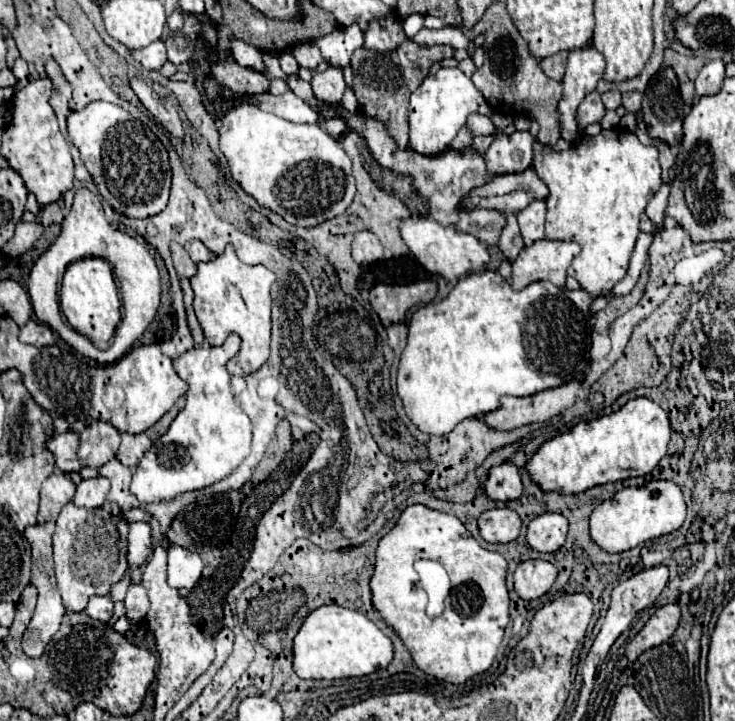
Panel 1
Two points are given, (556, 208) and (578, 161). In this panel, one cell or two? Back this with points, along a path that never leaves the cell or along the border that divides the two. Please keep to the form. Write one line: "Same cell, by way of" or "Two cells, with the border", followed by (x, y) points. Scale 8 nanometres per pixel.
Same cell, by way of (566, 201)

